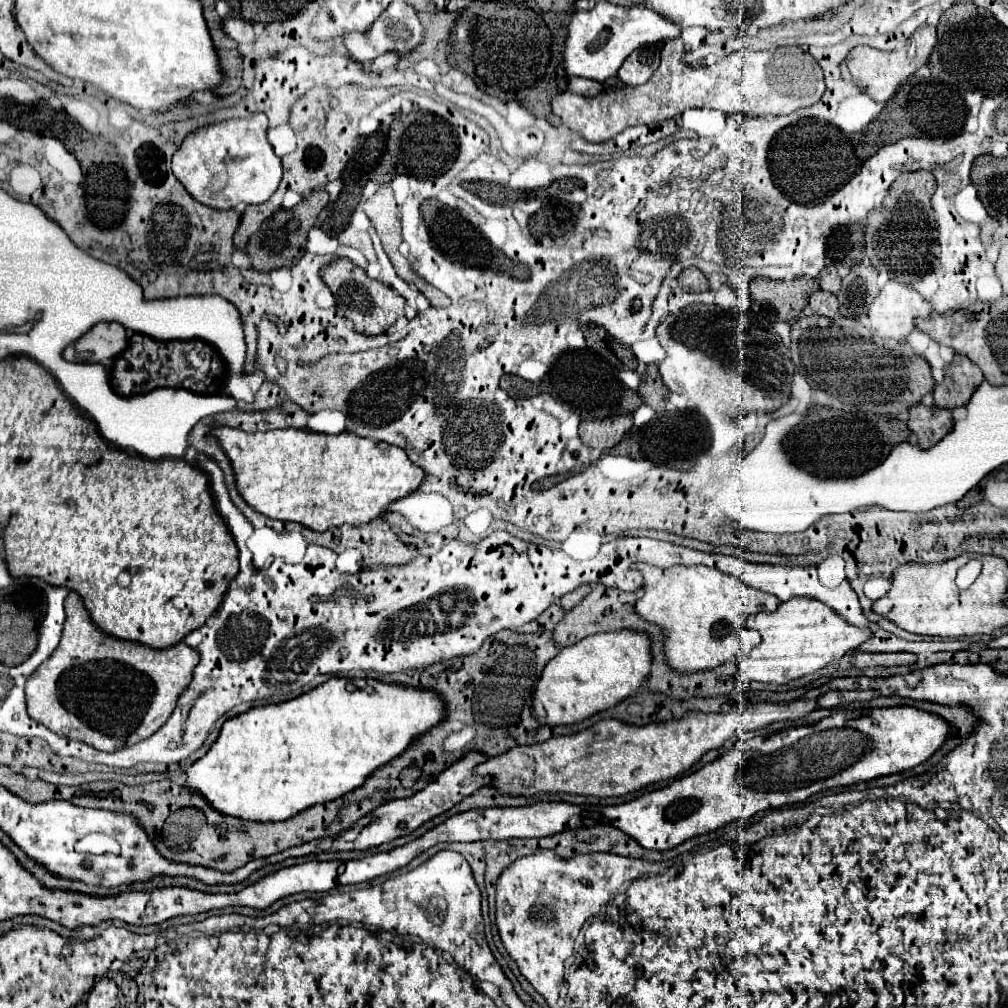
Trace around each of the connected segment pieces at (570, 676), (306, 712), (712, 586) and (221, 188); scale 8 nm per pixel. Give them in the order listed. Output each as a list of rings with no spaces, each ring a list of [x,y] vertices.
[[[603,632],[563,648],[553,660],[547,662],[535,686],[535,700],[539,700],[547,710],[541,724],[551,728],[563,724],[569,726],[617,706],[641,686],[649,668],[649,638],[641,632]]]
[[[329,678],[299,698],[253,708],[241,716],[225,720],[211,750],[183,770],[183,786],[199,792],[219,814],[255,822],[281,822],[313,804],[335,800],[361,786],[375,768],[399,756],[413,738],[441,722],[443,716],[445,704],[431,690],[405,688],[375,680],[373,694],[365,692],[365,688],[353,688],[349,692],[345,688],[345,678]]]
[[[637,564],[637,570],[643,574],[643,596],[635,602],[635,614],[649,624],[657,624],[663,632],[663,650],[665,662],[671,670],[679,674],[693,674],[703,670],[713,670],[723,662],[735,658],[737,654],[749,654],[761,636],[755,630],[745,626],[747,618],[755,612],[773,612],[777,610],[779,600],[761,590],[753,590],[739,582],[735,576],[723,574],[709,566],[671,566],[671,568],[655,568],[647,564]]]
[[[255,114],[243,120],[227,120],[201,128],[185,138],[173,156],[173,174],[193,200],[215,208],[231,210],[237,202],[267,202],[281,182],[281,158],[267,142],[267,118]]]

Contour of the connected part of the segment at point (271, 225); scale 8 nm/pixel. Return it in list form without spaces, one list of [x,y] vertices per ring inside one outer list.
[[[317,190],[317,192],[311,192],[307,198],[303,198],[301,204],[297,204],[295,208],[279,210],[277,214],[267,218],[261,224],[261,228],[249,238],[249,244],[247,244],[247,254],[253,260],[253,268],[263,270],[263,272],[271,272],[277,268],[293,266],[303,256],[307,232],[315,226],[319,214],[327,206],[327,202],[329,202],[329,194],[325,190]]]

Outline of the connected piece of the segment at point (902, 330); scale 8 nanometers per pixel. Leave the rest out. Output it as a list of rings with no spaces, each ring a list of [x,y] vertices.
[[[889,282],[869,308],[869,324],[879,338],[905,340],[915,330],[915,318],[927,318],[935,308],[911,286]]]

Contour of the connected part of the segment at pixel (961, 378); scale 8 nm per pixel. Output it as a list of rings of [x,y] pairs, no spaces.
[[[955,354],[953,364],[945,370],[943,382],[933,390],[935,406],[949,410],[965,406],[983,380],[983,372],[977,364],[973,364],[967,356]]]

